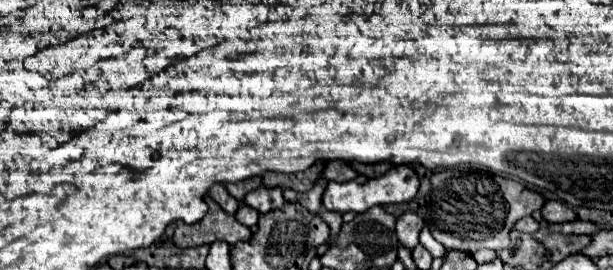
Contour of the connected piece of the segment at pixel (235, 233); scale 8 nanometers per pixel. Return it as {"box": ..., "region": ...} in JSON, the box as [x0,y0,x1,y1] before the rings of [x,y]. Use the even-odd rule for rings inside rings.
{"box":[174,197,252,247],"region":[[[206,197],[208,213],[204,219],[200,219],[194,225],[186,225],[184,221],[176,221],[174,231],[174,243],[178,247],[198,247],[198,245],[210,245],[214,241],[226,241],[230,245],[238,241],[246,241],[252,237],[252,231],[238,223],[234,215],[228,215],[220,205],[216,205],[210,197]]]}

